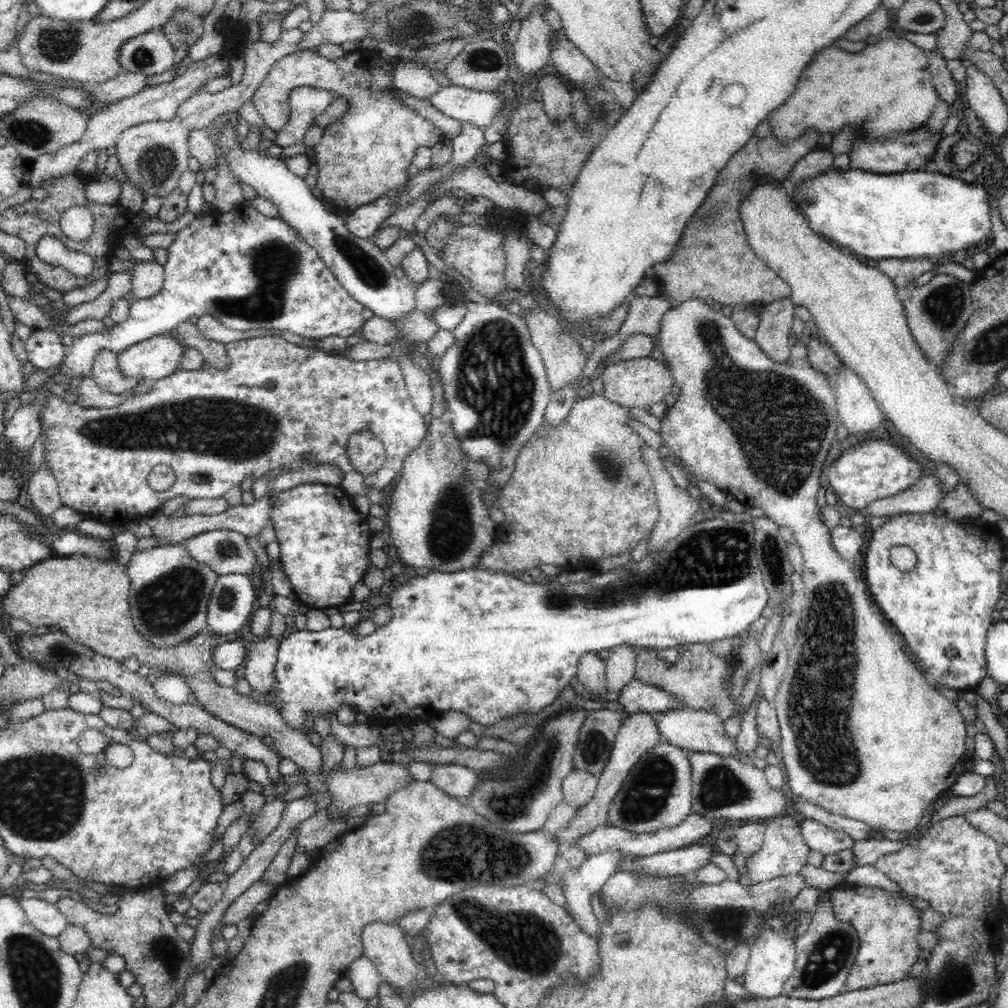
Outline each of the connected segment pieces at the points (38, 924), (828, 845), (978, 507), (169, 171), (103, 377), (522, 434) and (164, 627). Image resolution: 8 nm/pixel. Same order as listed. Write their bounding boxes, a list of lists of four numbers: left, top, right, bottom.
[[19,898,68,938],[799,820,856,856],[933,482,986,520],[115,28,304,198],[91,349,139,395],[402,230,552,510],[125,544,218,649]]

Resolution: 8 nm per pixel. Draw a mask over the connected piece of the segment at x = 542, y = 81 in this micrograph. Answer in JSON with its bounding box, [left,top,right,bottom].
[538,76,572,123]

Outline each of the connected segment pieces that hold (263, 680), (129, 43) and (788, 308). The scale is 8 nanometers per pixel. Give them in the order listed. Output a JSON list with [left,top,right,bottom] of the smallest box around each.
[[239,635,280,694],[118,30,174,77],[755,297,794,364]]

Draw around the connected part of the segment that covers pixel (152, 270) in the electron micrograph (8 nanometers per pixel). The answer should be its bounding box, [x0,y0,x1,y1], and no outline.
[110,256,164,301]

